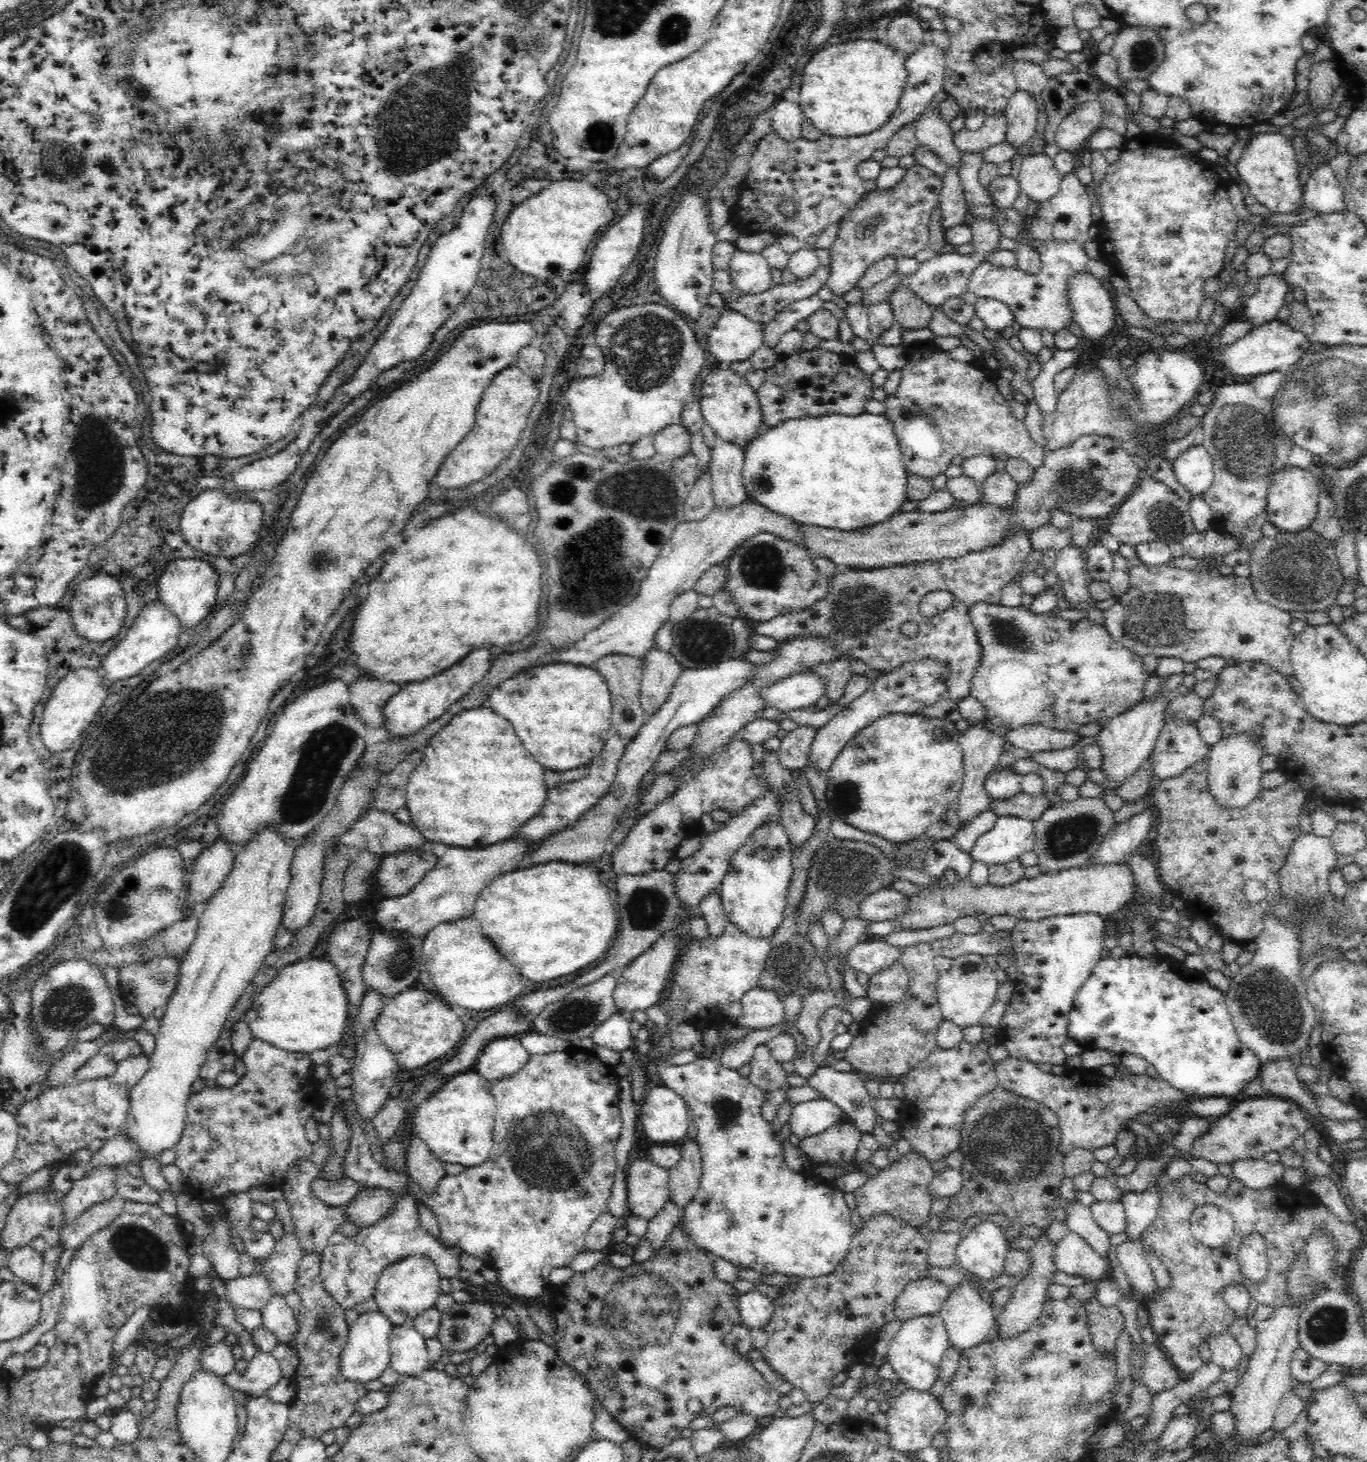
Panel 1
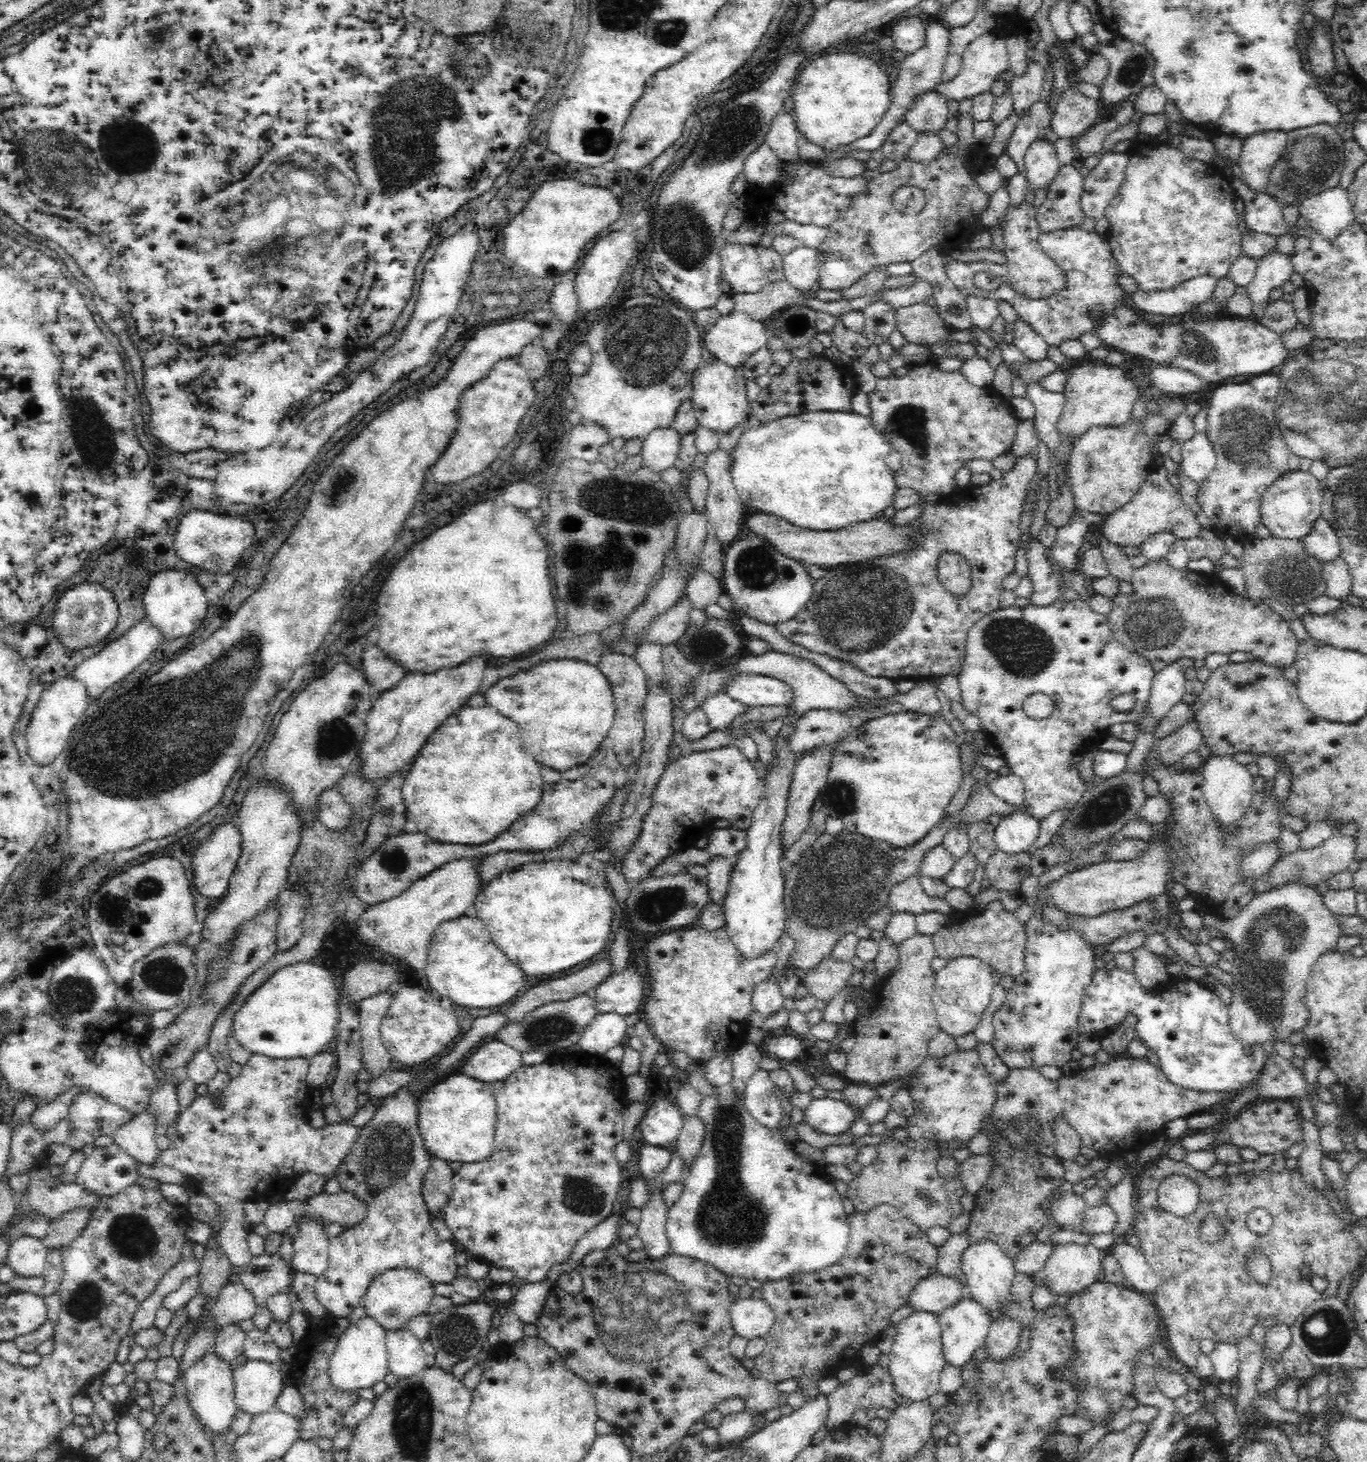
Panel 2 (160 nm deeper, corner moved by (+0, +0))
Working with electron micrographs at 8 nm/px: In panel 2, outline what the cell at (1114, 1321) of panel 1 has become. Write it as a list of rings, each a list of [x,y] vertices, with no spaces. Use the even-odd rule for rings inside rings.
[[[1101,1279],[1070,1297],[1066,1308],[1075,1319],[1076,1358],[1072,1358],[1070,1368],[1063,1374],[1080,1378],[1087,1386],[1080,1394],[1079,1409],[1074,1416],[1086,1416],[1092,1426],[1102,1424],[1106,1418],[1109,1423],[1114,1414],[1123,1408],[1122,1397],[1126,1393],[1131,1394],[1131,1374],[1137,1352],[1150,1348],[1156,1340],[1163,1342],[1154,1302],[1146,1300],[1141,1293],[1127,1285],[1112,1284]]]

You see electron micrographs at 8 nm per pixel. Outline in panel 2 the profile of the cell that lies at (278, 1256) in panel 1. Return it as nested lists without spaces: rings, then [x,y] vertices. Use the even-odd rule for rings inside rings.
[[[262,1254],[250,1260],[250,1266],[238,1276],[240,1282],[246,1285],[254,1294],[259,1306],[266,1304],[267,1299],[274,1294],[287,1294],[291,1291],[290,1272],[292,1266],[275,1254]]]

